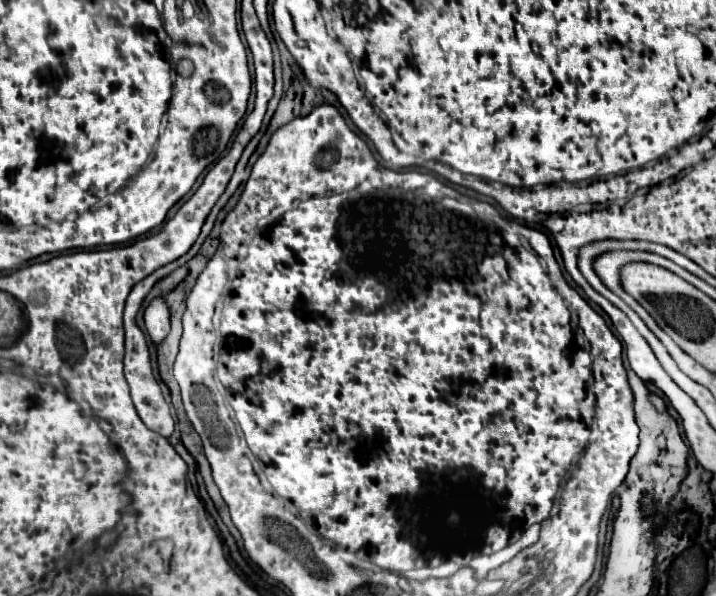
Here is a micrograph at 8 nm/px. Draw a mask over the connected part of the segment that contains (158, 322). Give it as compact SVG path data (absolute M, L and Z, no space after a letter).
M154 298L150 302L150 306L144 312L144 322L146 322L146 330L152 342L160 344L170 332L170 312L164 298Z

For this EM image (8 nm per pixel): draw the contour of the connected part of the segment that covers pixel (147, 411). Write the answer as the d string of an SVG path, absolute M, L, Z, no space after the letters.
M162 266L158 272L150 274L150 276L144 278L142 282L138 282L138 284L132 288L132 292L130 292L128 300L126 300L126 310L124 310L124 330L126 330L124 376L126 376L126 380L128 380L130 396L132 396L132 402L134 402L136 410L138 410L138 416L142 418L142 422L144 422L150 430L154 430L154 432L158 432L158 434L162 434L162 436L168 438L168 436L174 432L174 418L172 418L170 406L166 404L166 400L164 400L164 396L162 396L162 390L160 390L160 386L158 386L158 382L156 382L156 378L154 378L152 364L150 364L150 352L148 352L148 344L146 344L146 336L144 336L144 332L142 332L142 330L136 326L136 322L134 322L134 318L136 318L136 314L138 314L144 298L148 296L148 292L152 290L152 286L154 286L160 278L164 278L164 276L168 276L166 266Z

